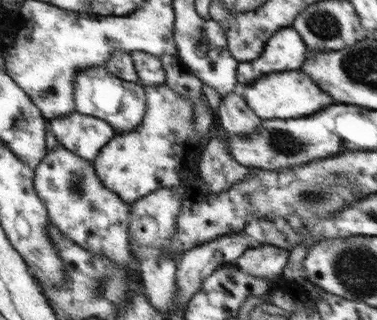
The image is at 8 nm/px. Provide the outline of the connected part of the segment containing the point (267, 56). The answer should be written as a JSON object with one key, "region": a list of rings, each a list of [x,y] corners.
{"region":[[[294,26],[276,31],[267,40],[266,50],[256,61],[239,63],[239,85],[271,72],[298,70],[308,58],[307,54],[307,46]]]}

